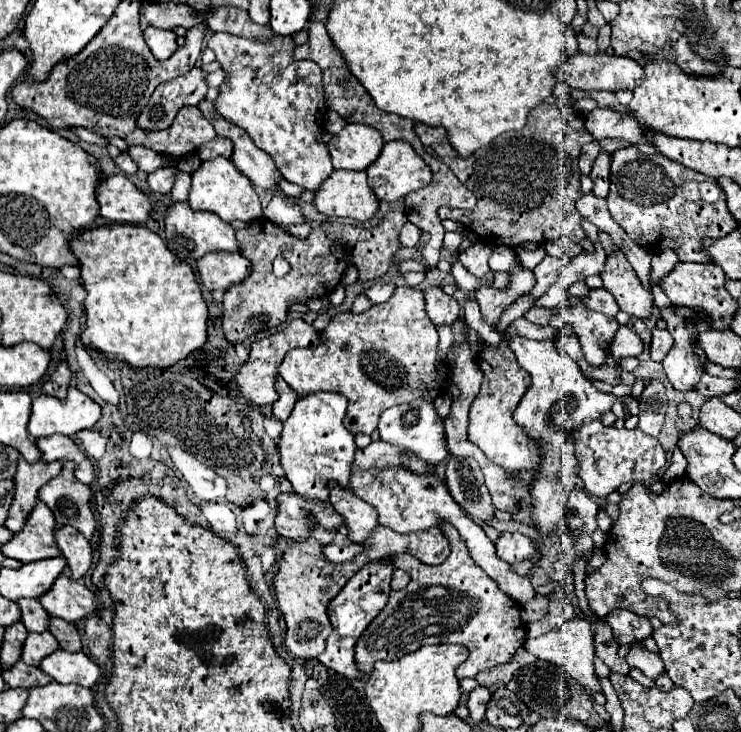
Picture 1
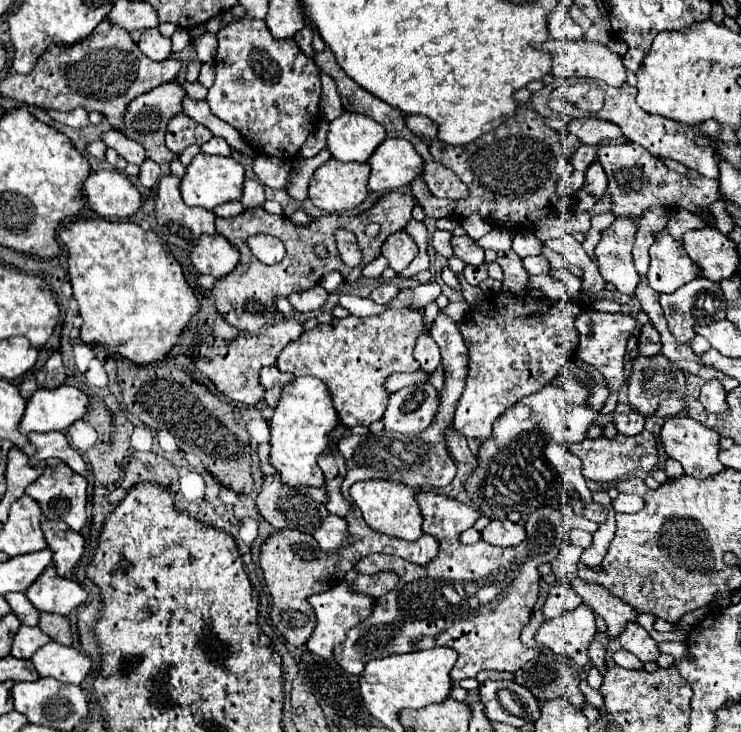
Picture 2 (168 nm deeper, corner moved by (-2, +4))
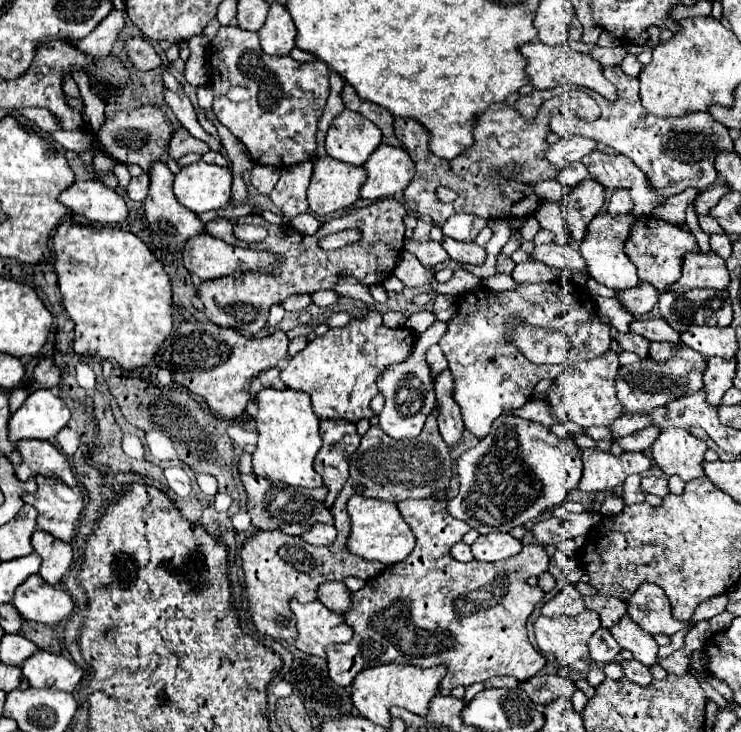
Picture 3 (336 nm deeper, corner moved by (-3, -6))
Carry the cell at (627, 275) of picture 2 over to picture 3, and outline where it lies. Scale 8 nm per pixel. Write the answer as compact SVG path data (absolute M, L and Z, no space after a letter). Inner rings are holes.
M600 212L590 222L588 234L580 244L580 254L588 264L590 276L596 282L600 282L616 292L620 292L624 288L634 288L636 284L640 284L638 274L636 274L636 264L632 264L632 260L628 260L628 254L624 252L624 240L626 240L628 232L632 232L634 222L636 222L636 218L632 218L630 214L622 214L622 216L612 218L612 216L608 216L608 212Z

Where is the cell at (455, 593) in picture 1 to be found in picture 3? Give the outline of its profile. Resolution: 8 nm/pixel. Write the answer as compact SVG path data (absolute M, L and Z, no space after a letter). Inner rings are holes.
M407 499L398 504L400 514L416 534L416 548L402 562L386 566L376 578L370 578L366 586L352 594L352 608L346 612L346 624L352 626L354 638L346 644L328 648L328 674L338 686L350 686L362 668L376 664L412 664L412 666L436 666L444 664L448 674L442 682L442 690L456 686L470 686L484 682L492 676L514 676L516 680L528 680L540 672L546 664L544 656L528 642L526 620L534 606L544 598L538 586L530 586L526 580L548 570L550 558L542 544L526 544L520 554L506 558L504 564L490 566L462 566L452 558L450 546L462 540L470 530L468 524L450 516L446 500ZM490 584L490 594L470 594Z

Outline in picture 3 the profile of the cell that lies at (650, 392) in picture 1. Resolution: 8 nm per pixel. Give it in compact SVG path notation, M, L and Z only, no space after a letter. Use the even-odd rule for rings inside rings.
M680 344L680 350L676 352L676 356L666 362L644 358L630 366L622 366L616 376L618 400L622 402L622 406L628 408L628 412L650 412L656 406L668 404L668 400L676 400L684 394L700 392L700 388L704 388L704 382L702 382L704 364L708 364L708 358L704 354L692 348L684 348L684 344Z

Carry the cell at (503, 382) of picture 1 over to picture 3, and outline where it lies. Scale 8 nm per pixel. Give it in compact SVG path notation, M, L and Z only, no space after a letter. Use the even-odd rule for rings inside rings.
M552 280L544 284L518 284L512 292L492 292L488 288L478 288L474 292L468 292L460 296L458 314L448 322L448 332L440 340L440 348L444 356L448 358L448 368L454 376L454 400L460 406L462 420L466 430L472 432L478 440L488 436L494 420L502 414L510 414L524 406L534 386L545 378L554 378L563 370L556 370L556 365L532 364L514 344L510 334L510 322L522 322L532 324L536 328L548 328L552 332L566 332L570 342L588 342L588 358L598 358L604 352L610 350L610 326L598 318L596 306L592 302L592 296L586 288L578 288L566 280Z

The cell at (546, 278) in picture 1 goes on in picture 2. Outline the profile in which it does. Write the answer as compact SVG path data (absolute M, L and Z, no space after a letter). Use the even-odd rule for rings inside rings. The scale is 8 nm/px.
M539 254L539 256L527 256L527 258L523 258L523 268L525 268L529 274L549 274L551 264L549 264L547 258L543 258L543 256Z

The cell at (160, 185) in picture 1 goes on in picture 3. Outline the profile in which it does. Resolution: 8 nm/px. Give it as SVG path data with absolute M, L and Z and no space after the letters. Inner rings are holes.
M142 172L138 178L132 178L132 180L130 180L126 192L128 192L128 196L130 196L132 200L144 200L144 196L148 194L148 184L150 184L148 174Z

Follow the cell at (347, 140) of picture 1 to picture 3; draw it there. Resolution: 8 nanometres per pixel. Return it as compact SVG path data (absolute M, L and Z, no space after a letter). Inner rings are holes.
M344 110L334 118L328 134L326 134L326 152L328 156L352 164L364 166L372 150L376 150L382 142L382 134L378 126L374 126L364 116Z

